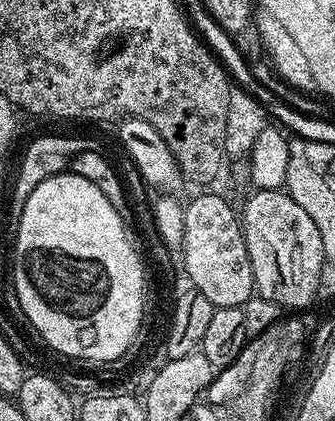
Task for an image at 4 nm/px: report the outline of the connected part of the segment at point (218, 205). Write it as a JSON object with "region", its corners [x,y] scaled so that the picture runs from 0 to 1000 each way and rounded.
{"region":[[[588,463],[567,482],[549,485],[546,572],[534,589],[540,615],[552,622],[552,653],[567,663],[573,689],[618,705],[630,724],[651,729],[722,729],[761,696],[749,610],[737,610],[737,582],[719,551],[710,504],[660,463]]]}

